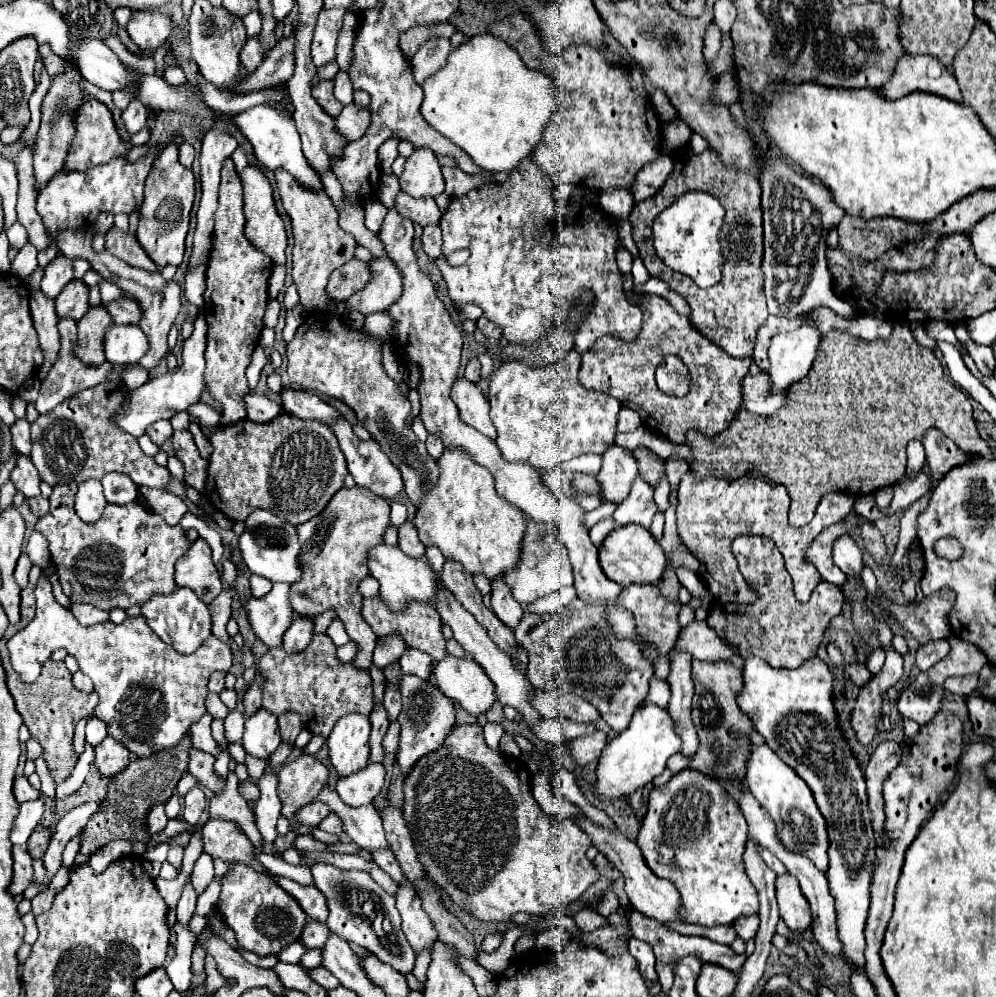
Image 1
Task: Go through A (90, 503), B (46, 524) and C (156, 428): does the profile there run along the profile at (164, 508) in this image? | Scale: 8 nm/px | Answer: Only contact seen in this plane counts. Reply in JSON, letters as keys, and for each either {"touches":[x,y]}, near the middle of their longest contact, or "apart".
{"A":"apart","B":{"touches":[156,514]},"C":"apart"}

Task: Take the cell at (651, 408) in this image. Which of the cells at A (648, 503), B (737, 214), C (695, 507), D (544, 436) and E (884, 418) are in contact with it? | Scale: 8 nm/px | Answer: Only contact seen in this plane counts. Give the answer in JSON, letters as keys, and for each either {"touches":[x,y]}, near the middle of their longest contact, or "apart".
{"A":"apart","B":{"touches":[700,332]},"C":"apart","D":{"touches":[592,388]},"E":{"touches":[714,434]}}

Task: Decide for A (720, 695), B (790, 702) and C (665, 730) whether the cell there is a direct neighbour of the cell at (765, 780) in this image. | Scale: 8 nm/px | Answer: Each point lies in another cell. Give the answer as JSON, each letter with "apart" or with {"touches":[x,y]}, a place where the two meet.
{"A":{"touches":[747,762]},"B":{"touches":[811,794]},"C":"apart"}

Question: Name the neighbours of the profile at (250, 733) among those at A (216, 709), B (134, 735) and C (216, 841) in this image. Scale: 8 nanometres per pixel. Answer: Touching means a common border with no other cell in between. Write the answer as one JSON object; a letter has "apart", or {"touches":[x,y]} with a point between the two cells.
{"A":"apart","B":"apart","C":"apart"}

